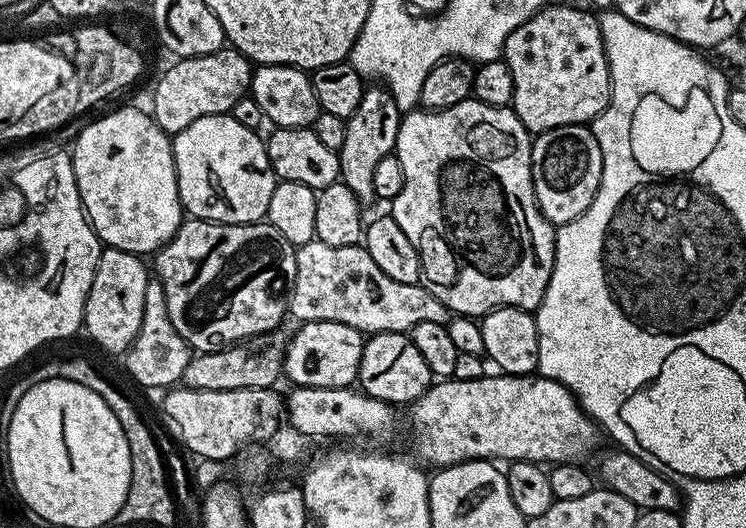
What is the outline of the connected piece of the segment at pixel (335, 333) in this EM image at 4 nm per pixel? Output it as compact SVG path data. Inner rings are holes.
M310 320L291 333L283 375L289 376L293 385L301 388L346 388L357 383L362 362L365 333L342 322Z

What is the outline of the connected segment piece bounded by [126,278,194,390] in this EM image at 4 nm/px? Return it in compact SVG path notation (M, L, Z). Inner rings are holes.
M155 278L149 279L146 286L146 306L142 310L142 326L126 353L129 374L144 388L167 390L180 384L182 370L186 370L193 355L193 349L188 347L182 334L174 330L174 322L170 322L162 282Z

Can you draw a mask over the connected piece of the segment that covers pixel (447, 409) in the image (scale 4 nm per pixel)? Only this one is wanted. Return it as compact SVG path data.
M485 374L477 380L441 379L426 389L411 405L412 440L416 443L417 454L425 460L425 465L445 466L462 463L464 460L531 460L551 466L587 461L587 456L599 446L602 432L596 421L584 413L573 392L539 374L495 375Z

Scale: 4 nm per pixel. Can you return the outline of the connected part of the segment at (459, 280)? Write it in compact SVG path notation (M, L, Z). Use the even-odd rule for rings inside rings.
M475 98L443 108L440 112L413 110L401 119L394 155L398 158L398 162L402 162L404 185L398 198L391 201L390 215L398 222L398 226L402 226L406 238L414 242L414 250L418 250L420 275L424 287L430 294L434 294L434 298L438 298L438 302L447 306L449 313L473 318L483 318L496 308L521 308L523 312L535 313L546 294L546 286L550 282L556 257L556 228L544 217L536 201L536 191L532 181L532 142L533 137L511 107L495 108Z

